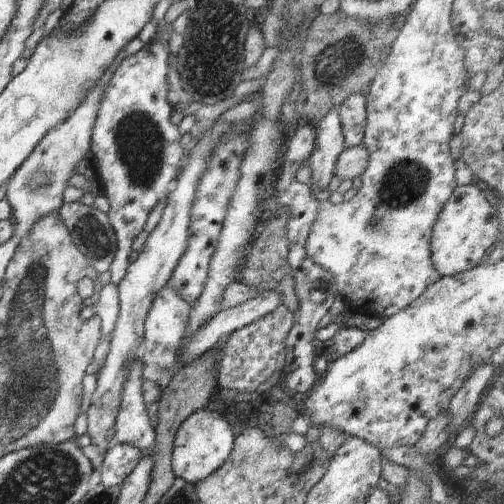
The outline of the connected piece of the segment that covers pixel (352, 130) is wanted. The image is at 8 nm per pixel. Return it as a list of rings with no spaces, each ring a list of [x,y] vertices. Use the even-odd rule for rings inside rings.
[[[350,95],[338,110],[341,118],[343,143],[349,149],[363,144],[367,119],[366,99],[362,95]]]

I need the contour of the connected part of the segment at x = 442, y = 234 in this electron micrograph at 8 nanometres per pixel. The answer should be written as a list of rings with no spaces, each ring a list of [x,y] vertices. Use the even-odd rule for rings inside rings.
[[[475,183],[457,185],[440,212],[429,242],[431,259],[442,277],[474,268],[486,254],[494,254],[502,228],[497,208],[488,202]]]

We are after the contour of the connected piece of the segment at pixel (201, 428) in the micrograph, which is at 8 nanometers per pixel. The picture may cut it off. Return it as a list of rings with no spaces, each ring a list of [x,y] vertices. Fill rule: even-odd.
[[[198,409],[194,411],[175,434],[171,456],[172,470],[176,477],[195,485],[208,478],[228,460],[234,448],[235,435],[226,416],[214,411]]]

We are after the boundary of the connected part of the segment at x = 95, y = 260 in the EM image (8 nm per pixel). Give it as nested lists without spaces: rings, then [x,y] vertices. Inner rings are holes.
[[[64,203],[58,210],[74,246],[103,277],[109,270],[117,249],[115,232],[108,215],[81,203]]]

